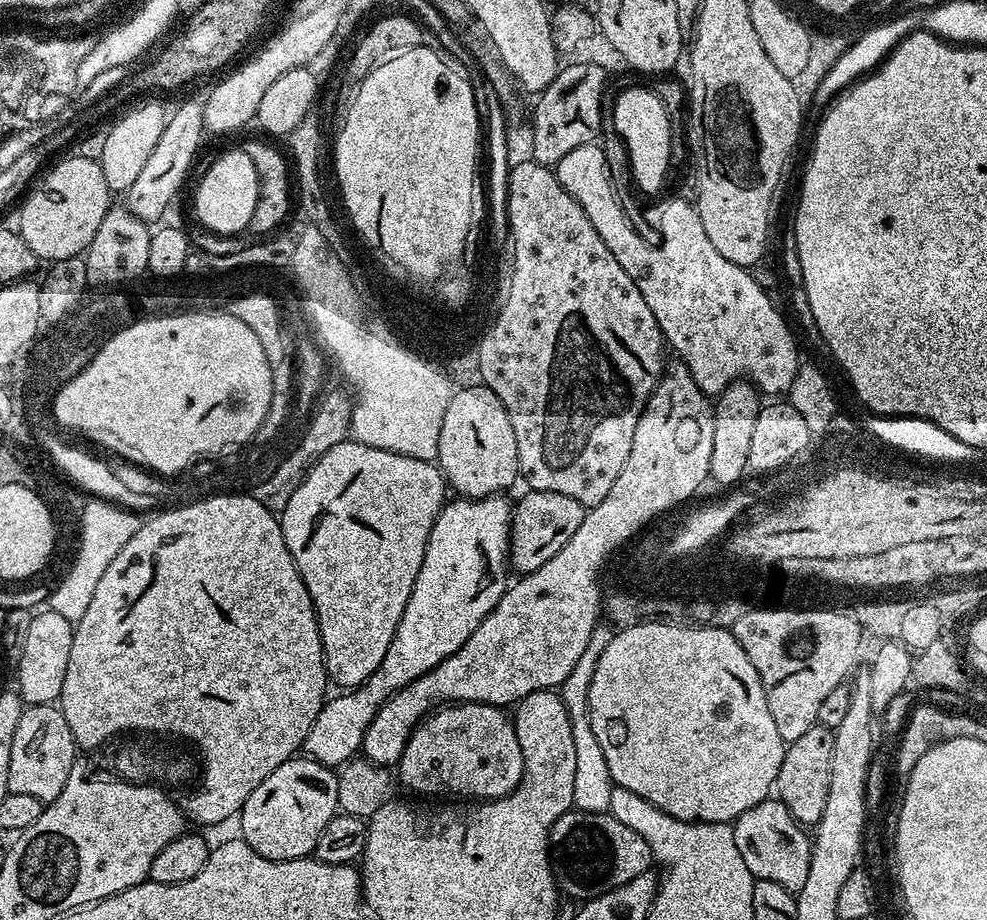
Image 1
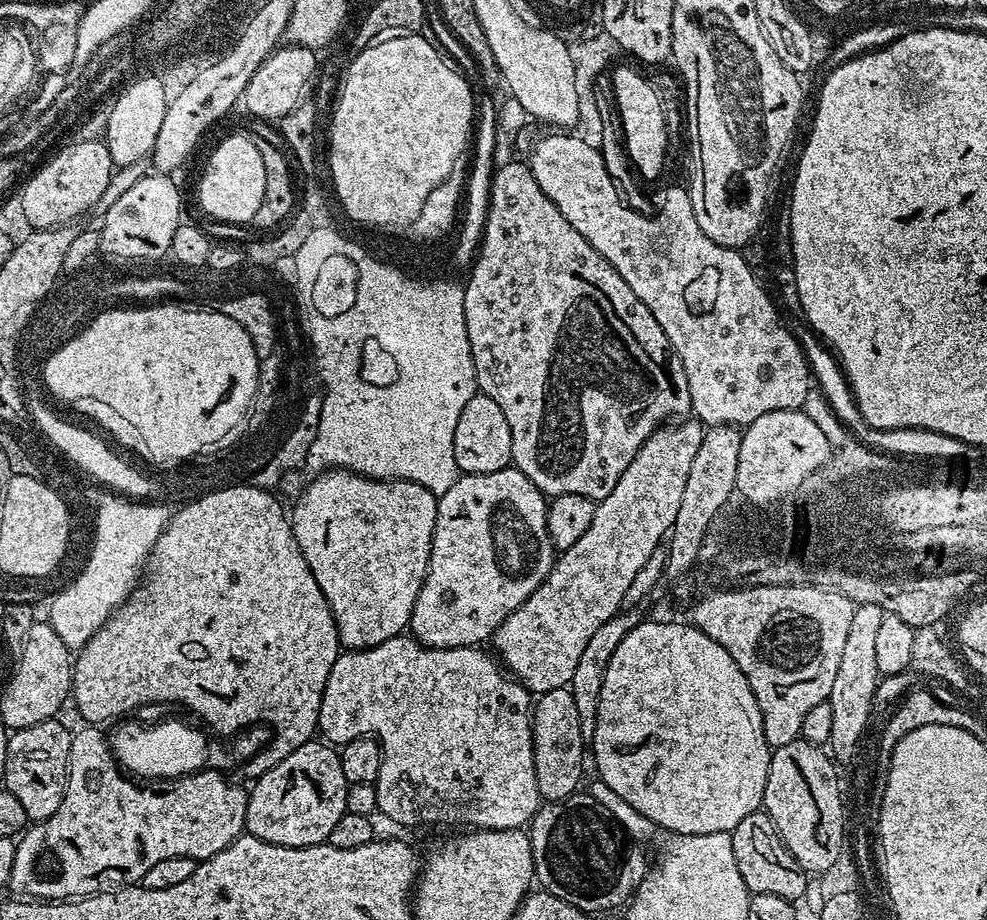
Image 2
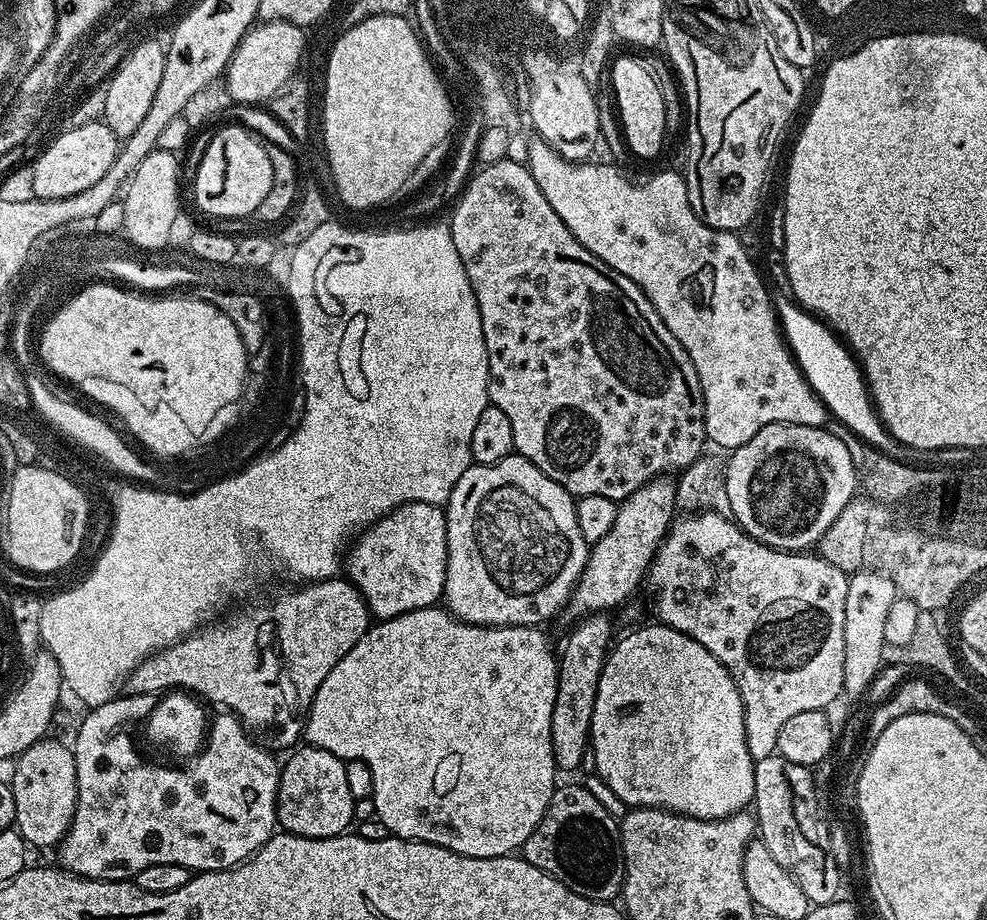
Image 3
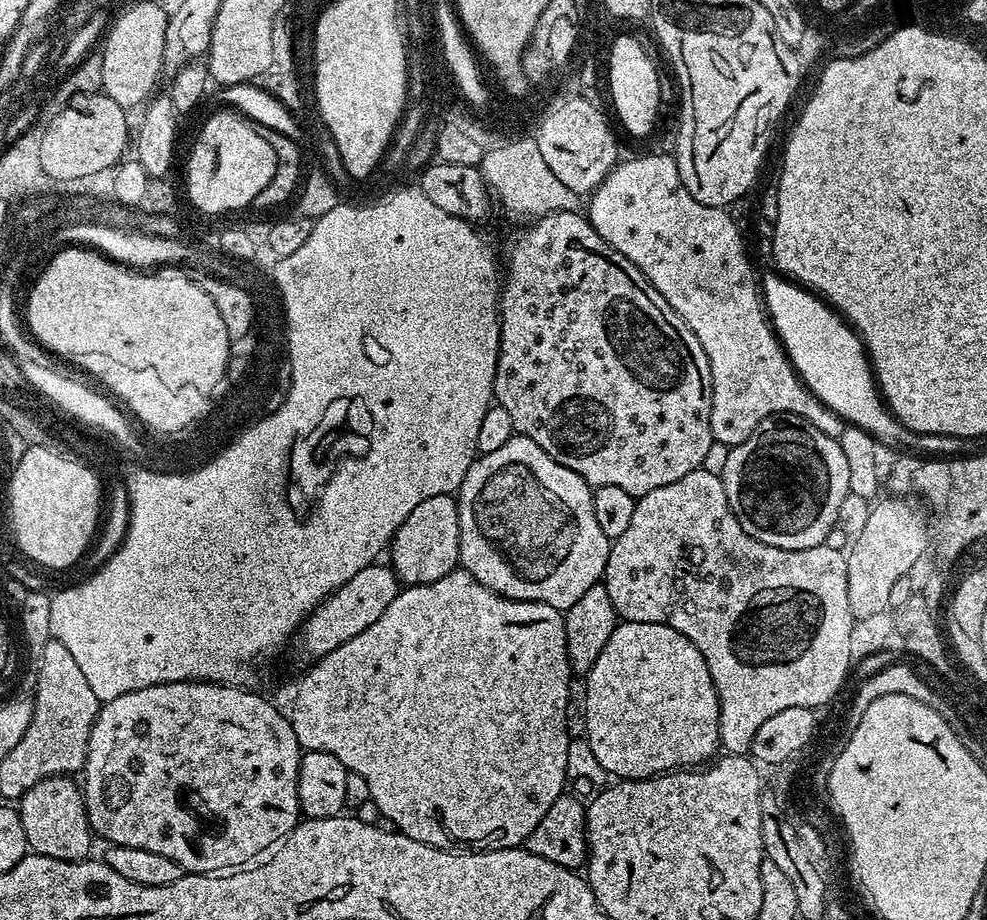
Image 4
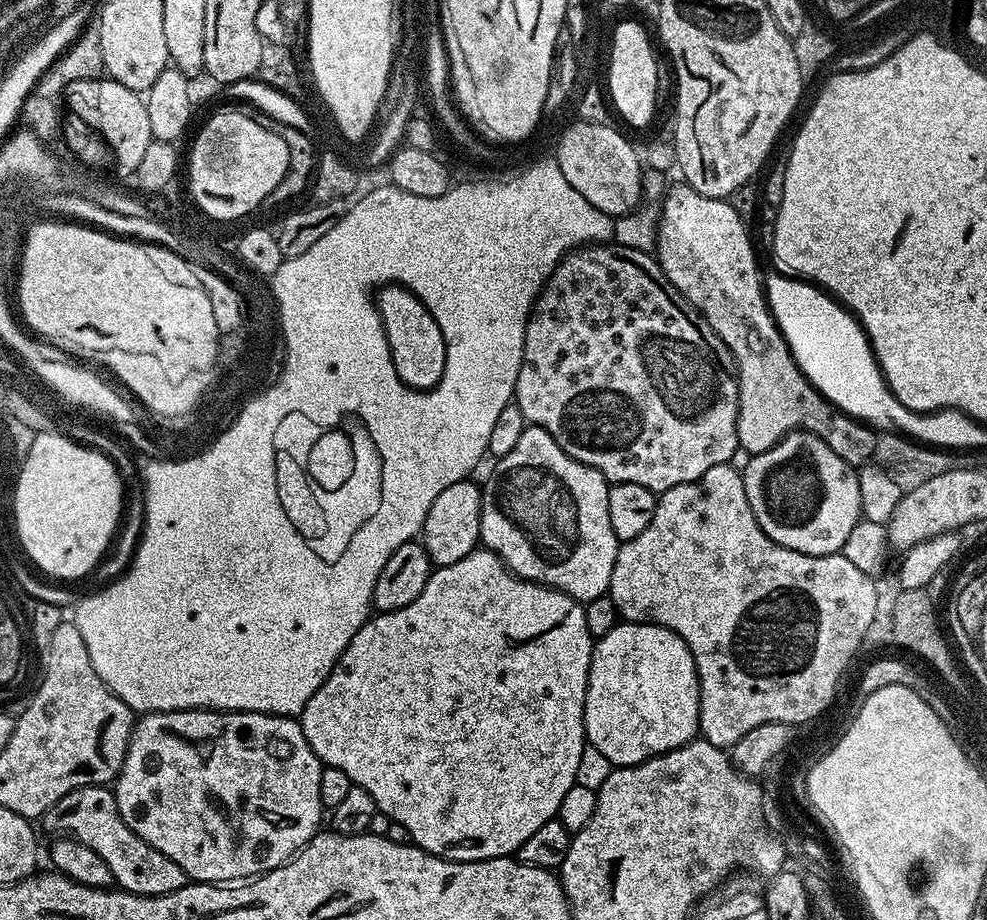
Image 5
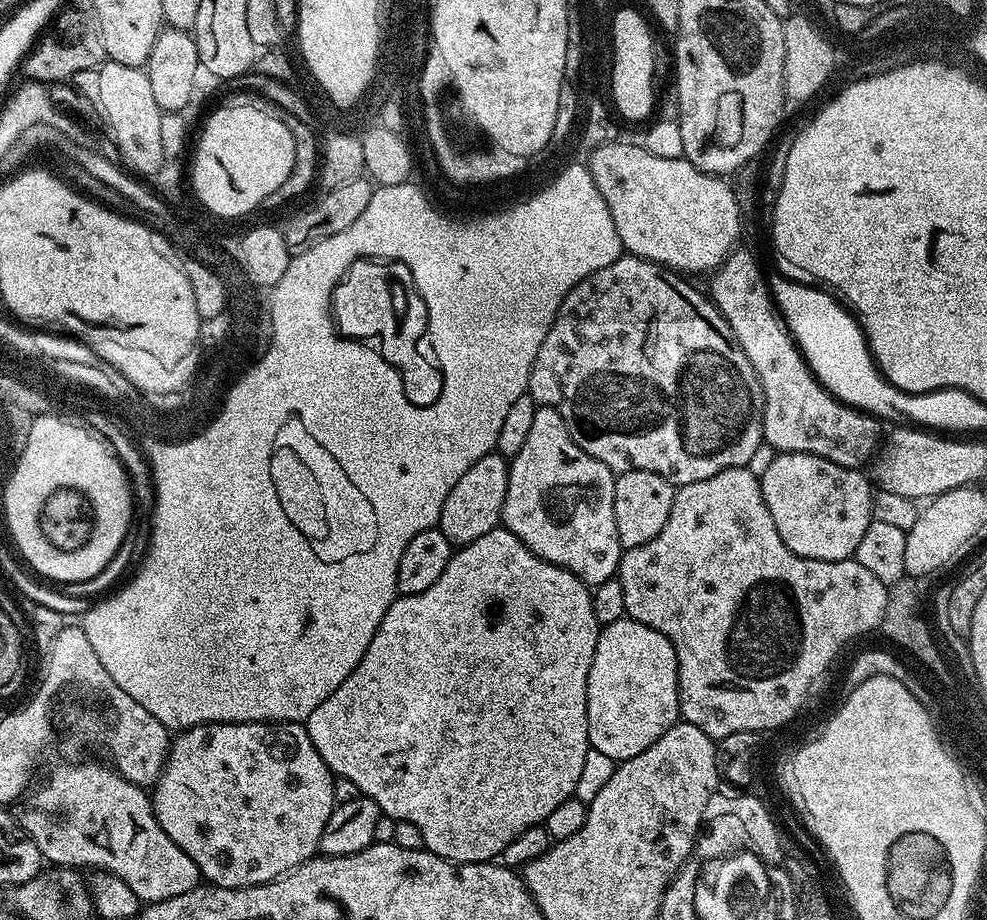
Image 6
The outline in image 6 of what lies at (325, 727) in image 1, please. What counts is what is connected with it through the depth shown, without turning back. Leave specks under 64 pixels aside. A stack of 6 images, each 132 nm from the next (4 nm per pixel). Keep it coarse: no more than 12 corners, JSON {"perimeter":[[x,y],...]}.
{"perimeter":[[537,407],[500,515],[595,586],[622,549],[616,476]]}

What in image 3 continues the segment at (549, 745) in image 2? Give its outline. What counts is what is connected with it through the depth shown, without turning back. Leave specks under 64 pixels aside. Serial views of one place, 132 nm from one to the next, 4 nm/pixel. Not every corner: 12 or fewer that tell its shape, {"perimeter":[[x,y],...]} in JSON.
{"perimeter":[[589,614],[558,652],[550,738],[575,773],[590,746],[600,671],[613,643]]}

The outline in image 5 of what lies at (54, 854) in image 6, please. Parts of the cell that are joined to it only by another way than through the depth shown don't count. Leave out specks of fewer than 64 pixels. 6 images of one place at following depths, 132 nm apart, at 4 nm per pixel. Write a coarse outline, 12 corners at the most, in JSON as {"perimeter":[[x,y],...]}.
{"perimeter":[[107,787],[79,788],[44,813],[46,831],[90,846],[136,896],[186,883],[122,822]]}

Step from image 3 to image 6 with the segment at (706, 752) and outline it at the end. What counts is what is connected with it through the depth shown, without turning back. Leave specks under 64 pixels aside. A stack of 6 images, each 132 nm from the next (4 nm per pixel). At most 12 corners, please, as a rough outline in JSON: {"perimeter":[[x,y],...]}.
{"perimeter":[[603,625],[588,742],[616,762],[681,719],[674,646]]}

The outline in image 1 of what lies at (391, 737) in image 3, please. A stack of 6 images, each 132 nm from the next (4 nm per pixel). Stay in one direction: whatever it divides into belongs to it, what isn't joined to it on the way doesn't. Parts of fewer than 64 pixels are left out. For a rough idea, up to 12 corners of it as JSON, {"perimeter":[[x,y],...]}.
{"perimeter":[[494,704],[421,720],[400,780],[424,796],[496,800],[522,746]]}

